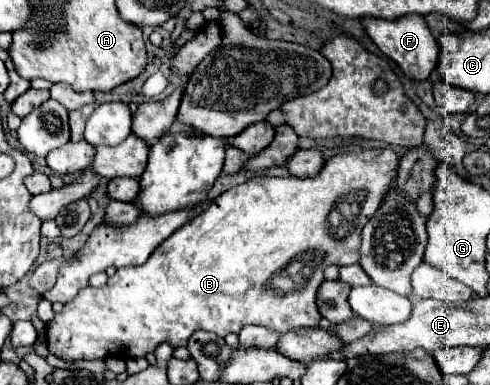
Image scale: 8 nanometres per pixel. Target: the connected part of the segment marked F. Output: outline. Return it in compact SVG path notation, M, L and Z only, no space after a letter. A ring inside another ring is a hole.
M407 16L399 18L399 22L379 22L375 18L365 18L363 26L371 40L379 46L379 50L389 56L397 66L409 76L411 80L427 80L431 72L439 64L439 44L433 38L431 30L427 28L425 20L421 16Z

